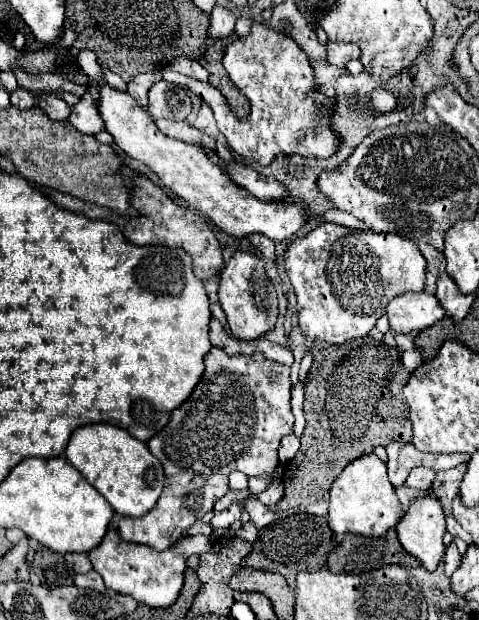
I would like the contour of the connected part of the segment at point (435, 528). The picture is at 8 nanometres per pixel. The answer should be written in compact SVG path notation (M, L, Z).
M426 492L424 496L418 496L410 502L408 510L404 512L404 516L400 518L400 522L396 524L396 532L398 532L398 540L404 546L404 550L412 556L416 556L422 566L426 570L436 570L442 554L444 554L444 542L442 536L446 532L446 518L442 514L442 506L440 500L434 492Z

